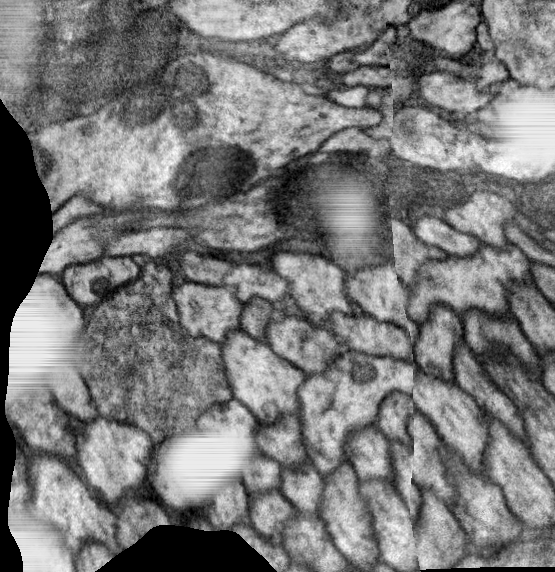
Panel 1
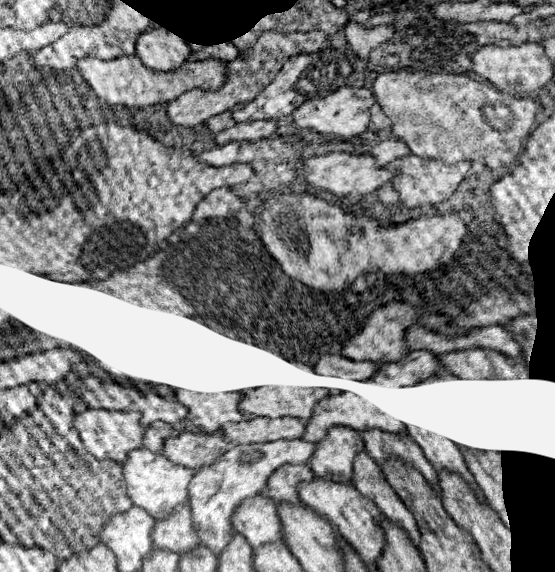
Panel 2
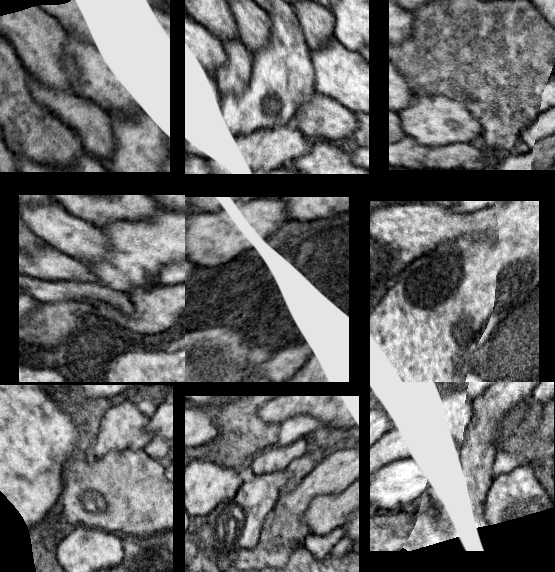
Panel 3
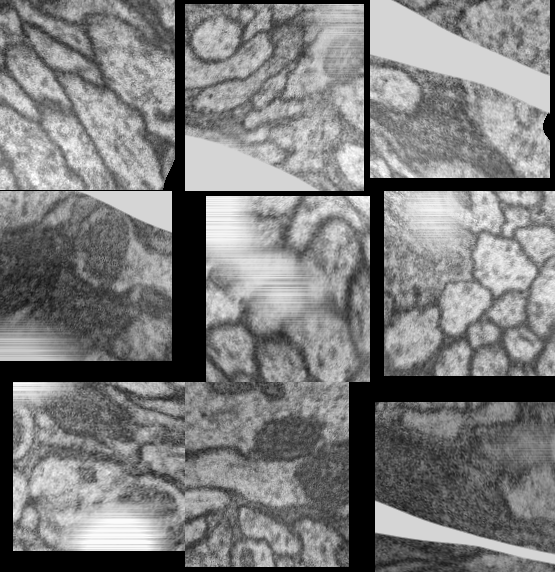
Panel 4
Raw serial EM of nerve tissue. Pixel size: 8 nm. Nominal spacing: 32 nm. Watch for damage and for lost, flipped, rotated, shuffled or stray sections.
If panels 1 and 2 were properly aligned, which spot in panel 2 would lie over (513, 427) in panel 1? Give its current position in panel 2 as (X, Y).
(411, 538)

